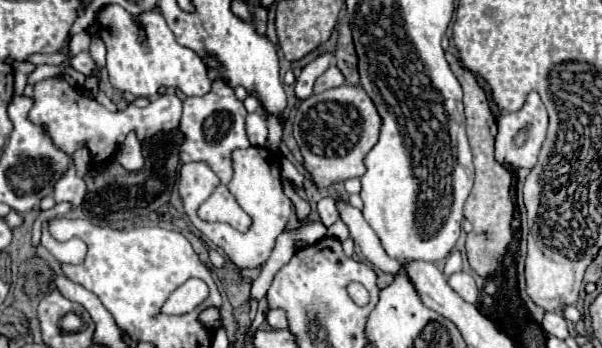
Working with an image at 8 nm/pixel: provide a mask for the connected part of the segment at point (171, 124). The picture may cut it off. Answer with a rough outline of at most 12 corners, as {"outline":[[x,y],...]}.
{"outline":[[61,77],[35,85],[33,123],[93,165],[129,133],[143,145],[177,129],[181,99],[109,111]]}

